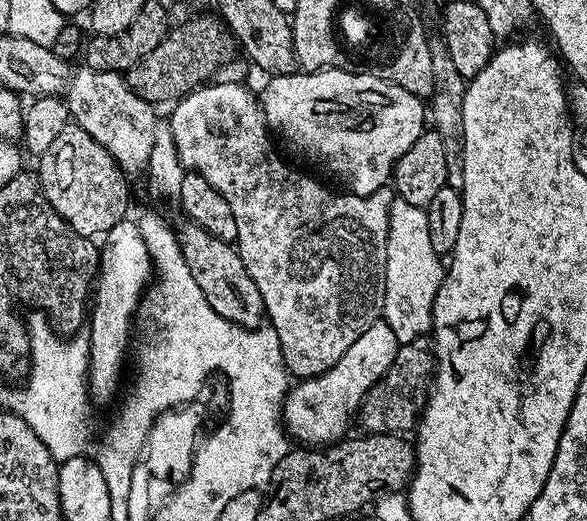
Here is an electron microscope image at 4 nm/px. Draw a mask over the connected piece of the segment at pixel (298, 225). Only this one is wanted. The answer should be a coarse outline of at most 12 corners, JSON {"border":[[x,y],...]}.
{"border":[[258,97],[174,103],[221,192],[286,373],[380,317],[393,194],[334,194],[275,151]]}

